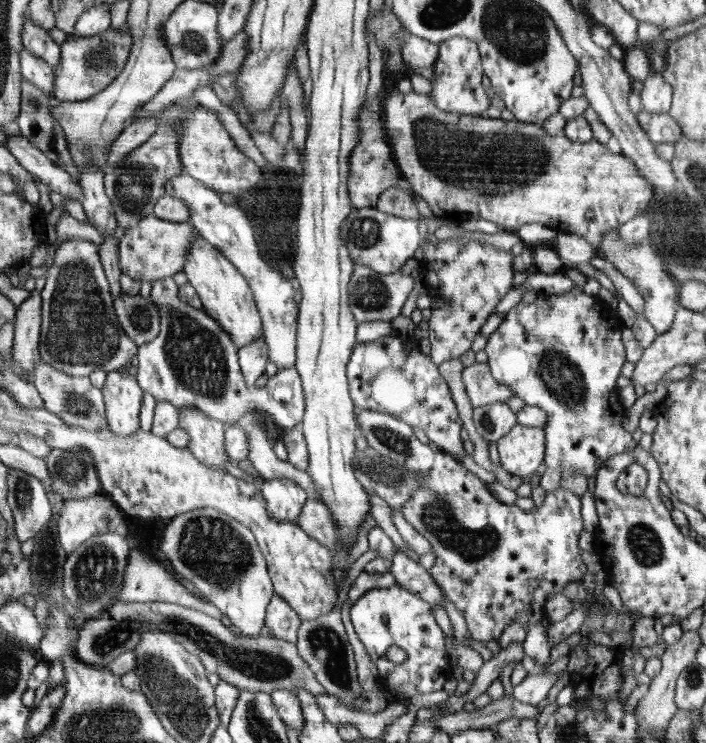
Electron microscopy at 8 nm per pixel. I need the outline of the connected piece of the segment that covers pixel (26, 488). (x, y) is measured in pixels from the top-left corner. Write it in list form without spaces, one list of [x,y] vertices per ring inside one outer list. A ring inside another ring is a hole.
[[[11,468],[8,484],[8,505],[14,511],[15,537],[21,545],[38,536],[38,532],[50,522],[53,508],[42,482],[32,474]]]

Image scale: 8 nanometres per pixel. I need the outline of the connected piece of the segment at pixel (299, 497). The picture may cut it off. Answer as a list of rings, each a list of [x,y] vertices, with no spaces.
[[[288,478],[263,479],[260,488],[267,500],[266,508],[270,516],[276,521],[290,521],[297,525],[308,499],[307,490]]]

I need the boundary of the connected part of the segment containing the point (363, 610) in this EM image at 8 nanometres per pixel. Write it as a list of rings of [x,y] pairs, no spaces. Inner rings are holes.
[[[396,584],[390,588],[374,588],[368,590],[364,596],[360,596],[350,608],[350,620],[354,626],[355,633],[360,642],[365,646],[368,657],[378,669],[378,681],[380,689],[396,689],[406,697],[420,693],[430,693],[442,690],[446,680],[453,677],[450,669],[448,650],[444,640],[445,634],[436,622],[436,617],[432,614],[431,605],[420,597],[417,593],[408,592],[408,589]],[[390,646],[400,646],[406,651],[408,660],[403,664],[393,664],[386,658],[386,651]]]

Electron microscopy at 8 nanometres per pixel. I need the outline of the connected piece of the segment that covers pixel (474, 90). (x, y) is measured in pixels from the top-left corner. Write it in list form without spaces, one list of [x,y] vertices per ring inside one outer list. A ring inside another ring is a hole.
[[[454,37],[439,45],[438,58],[433,66],[434,80],[430,80],[430,96],[444,111],[480,117],[490,106],[490,100],[482,88],[482,64],[478,47],[474,40],[464,37]]]

